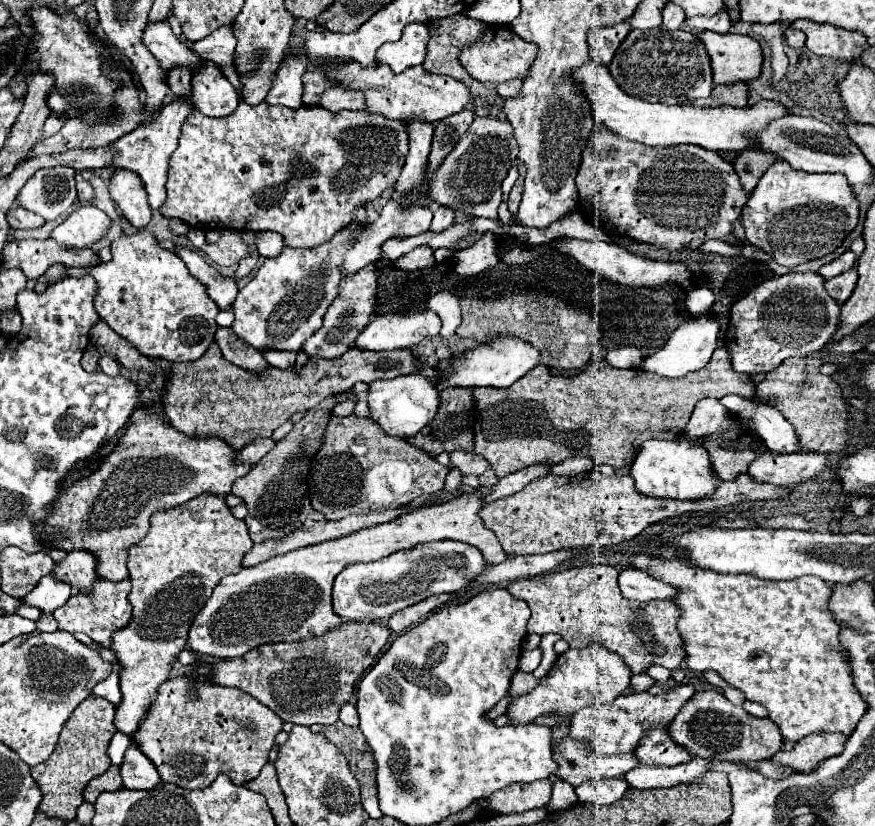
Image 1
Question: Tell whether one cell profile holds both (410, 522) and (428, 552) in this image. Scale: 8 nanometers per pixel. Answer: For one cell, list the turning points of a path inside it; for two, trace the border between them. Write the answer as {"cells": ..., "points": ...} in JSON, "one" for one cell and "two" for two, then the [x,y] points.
{"cells":"two","points":[[347,567],[357,563],[378,561],[397,551],[407,550],[423,543],[442,540],[455,540],[477,547],[488,564]]}

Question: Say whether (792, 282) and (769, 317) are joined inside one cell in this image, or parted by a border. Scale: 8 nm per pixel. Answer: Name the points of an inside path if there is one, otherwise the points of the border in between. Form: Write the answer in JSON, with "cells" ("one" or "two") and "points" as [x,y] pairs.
{"cells":"one","points":[[783,303]]}

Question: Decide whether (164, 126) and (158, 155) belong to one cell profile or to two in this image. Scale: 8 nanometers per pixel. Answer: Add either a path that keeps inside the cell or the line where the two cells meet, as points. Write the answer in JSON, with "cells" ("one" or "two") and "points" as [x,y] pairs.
{"cells":"one","points":[[164,133]]}

